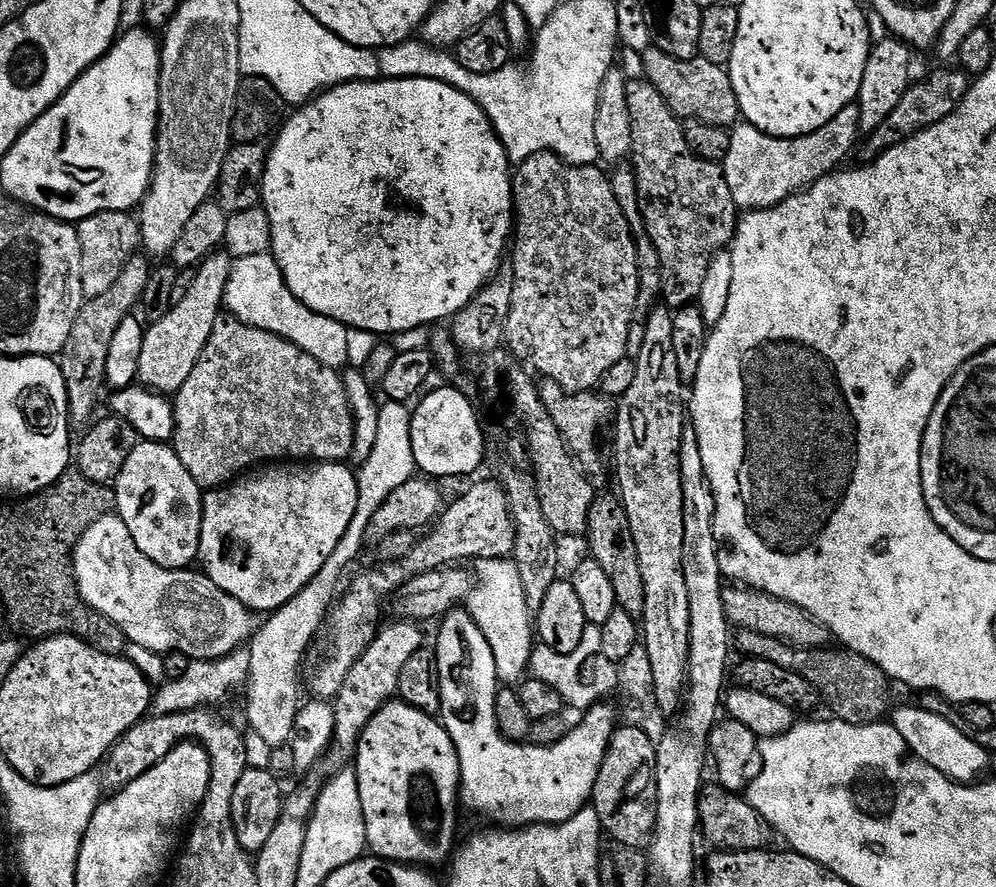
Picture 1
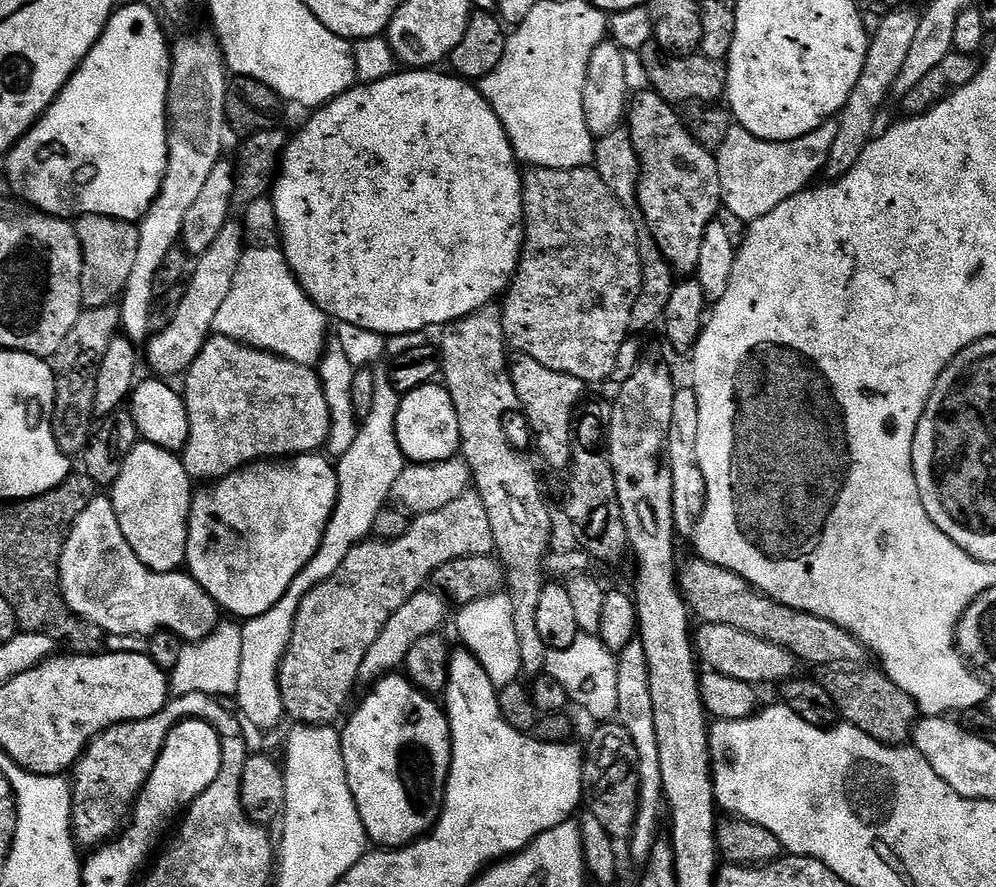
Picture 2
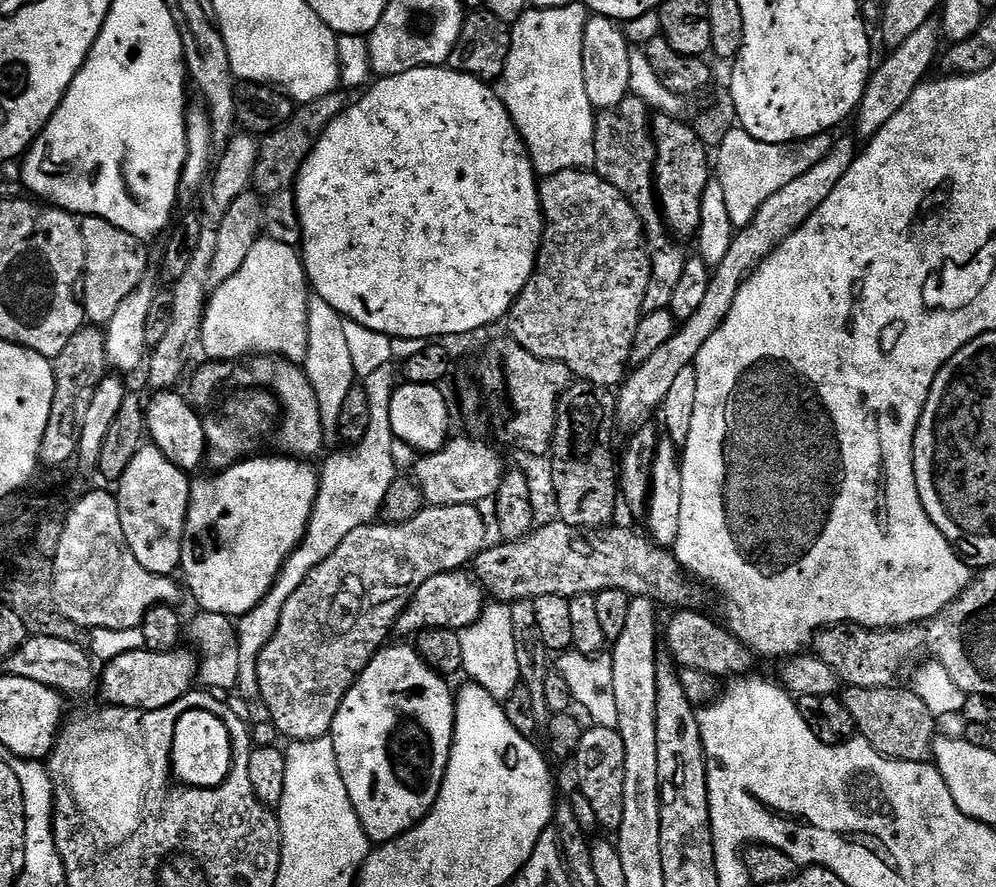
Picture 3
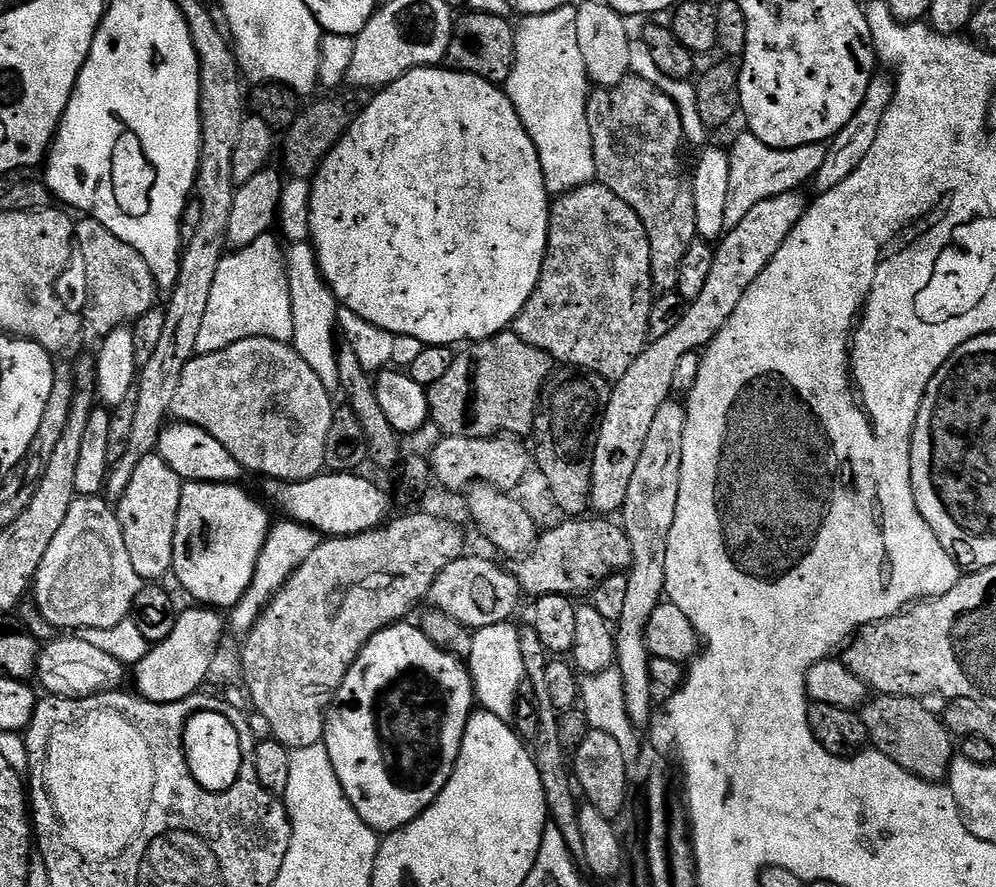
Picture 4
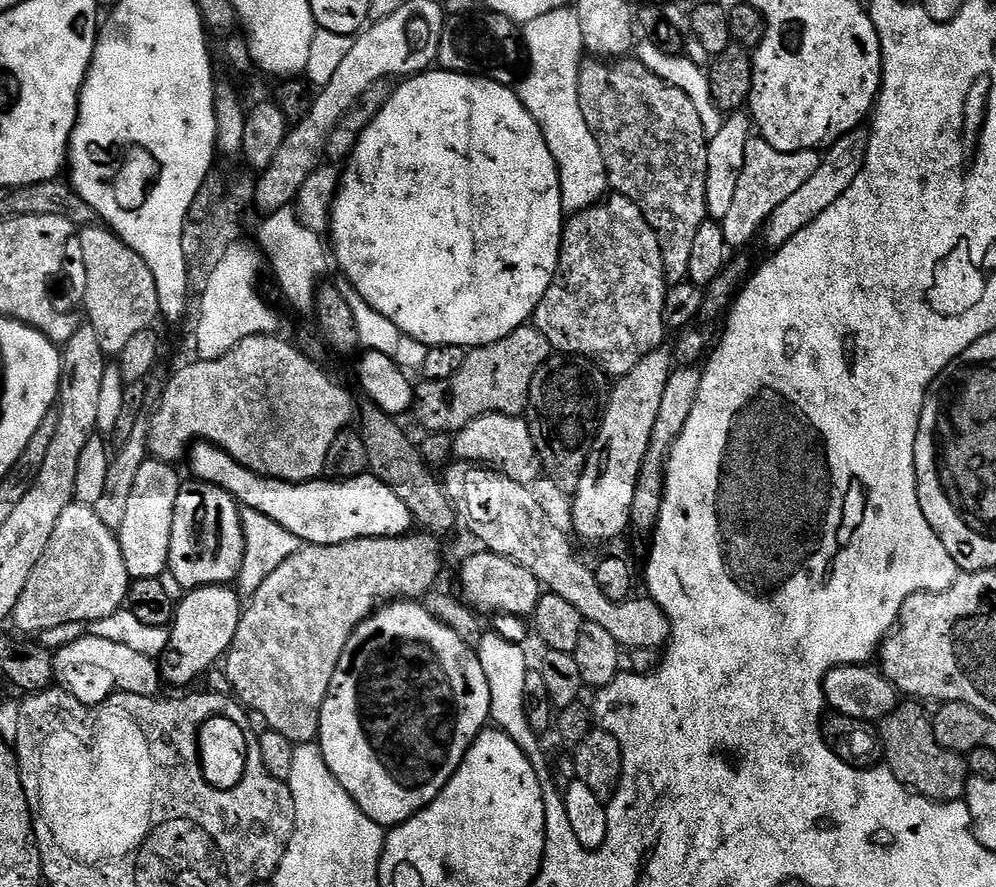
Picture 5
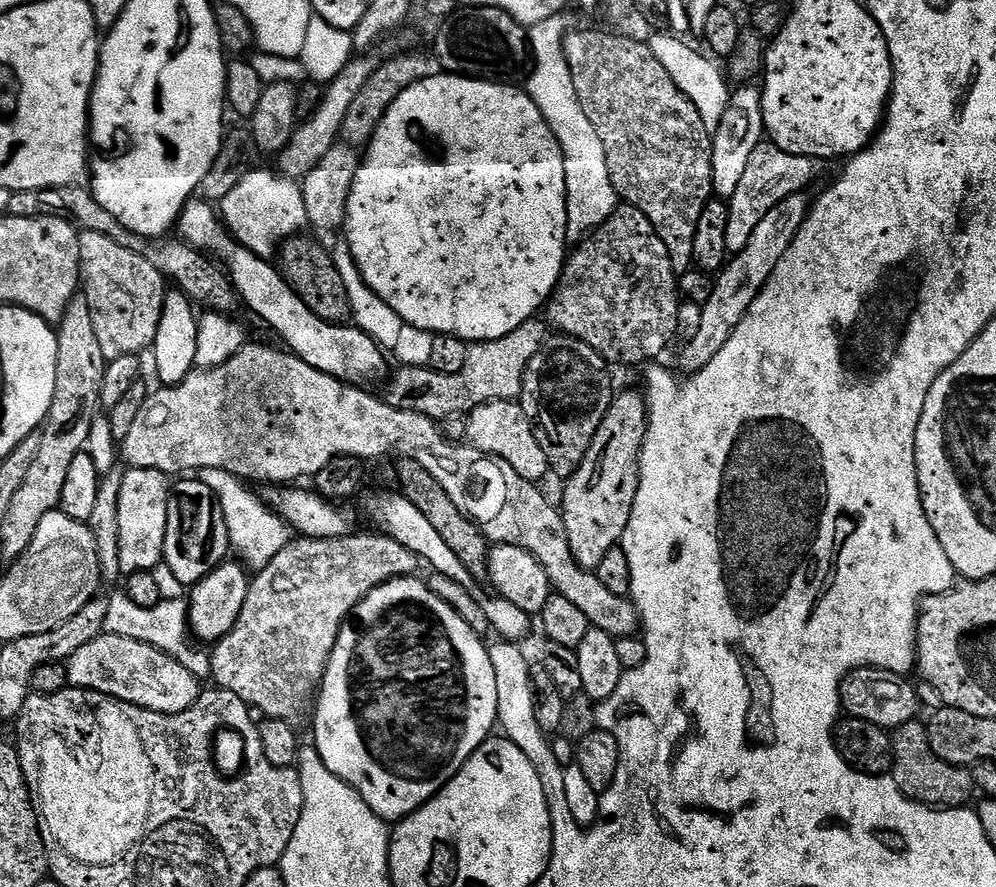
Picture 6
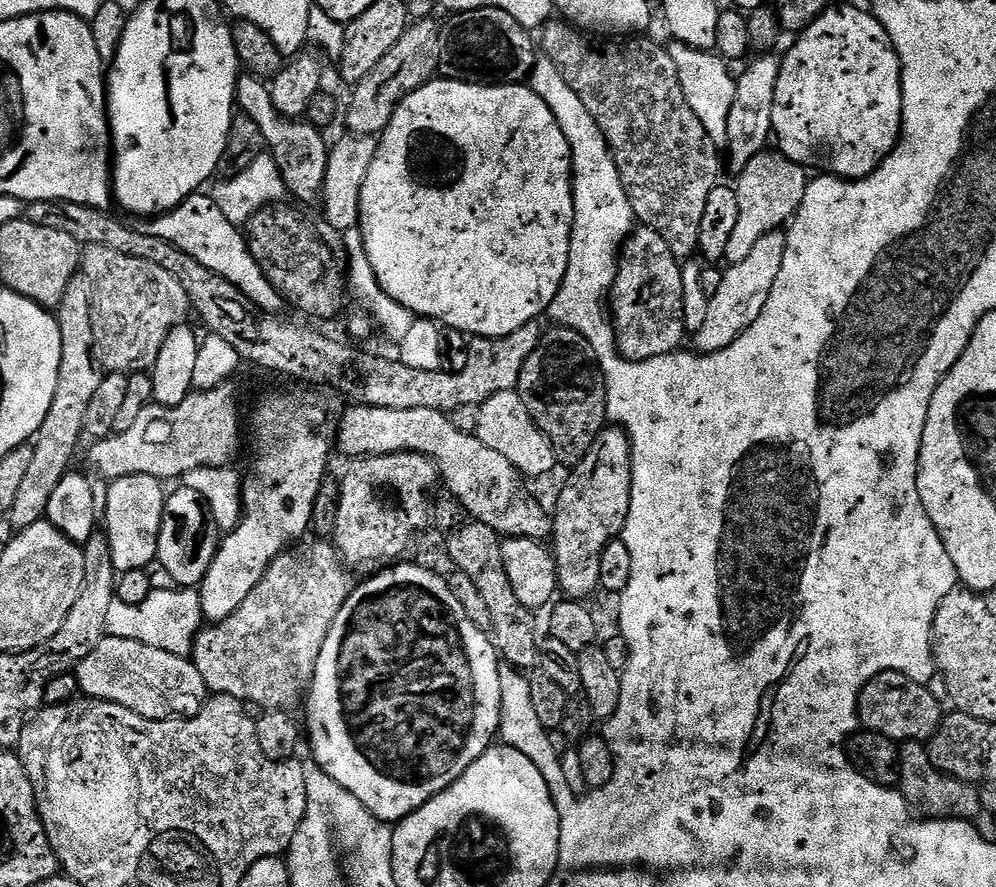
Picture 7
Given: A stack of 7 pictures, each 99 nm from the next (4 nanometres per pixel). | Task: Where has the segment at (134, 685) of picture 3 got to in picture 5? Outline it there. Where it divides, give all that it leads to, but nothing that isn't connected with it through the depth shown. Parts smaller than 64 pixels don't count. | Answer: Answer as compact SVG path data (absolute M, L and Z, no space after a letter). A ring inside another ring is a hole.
M211 584L185 591L183 595L184 601L175 605L168 645L158 660L161 677L172 684L192 684L223 661L228 655L228 647L234 642L234 634L238 634L242 611L241 597L232 586Z

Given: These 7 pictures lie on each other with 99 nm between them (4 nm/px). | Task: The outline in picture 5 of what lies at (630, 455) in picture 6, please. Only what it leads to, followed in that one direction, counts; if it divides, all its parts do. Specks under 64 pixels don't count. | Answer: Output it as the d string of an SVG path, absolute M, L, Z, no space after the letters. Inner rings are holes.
M671 351L651 352L642 358L642 362L638 362L638 366L634 366L634 370L630 370L630 374L619 377L611 389L600 430L596 433L596 440L582 470L582 482L578 482L572 496L571 531L592 544L616 540L624 531L629 531L638 474L650 446L650 434L658 418L662 393L666 391L666 378L670 378L673 367Z

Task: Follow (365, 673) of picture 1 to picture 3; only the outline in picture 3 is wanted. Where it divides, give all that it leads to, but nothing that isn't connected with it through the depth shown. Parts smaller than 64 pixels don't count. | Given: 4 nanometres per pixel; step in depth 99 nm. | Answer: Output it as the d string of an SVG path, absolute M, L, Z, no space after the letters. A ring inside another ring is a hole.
M467 571L443 572L419 588L418 594L406 606L394 625L394 632L400 638L415 638L428 628L469 628L480 617L486 607L486 596L479 583Z

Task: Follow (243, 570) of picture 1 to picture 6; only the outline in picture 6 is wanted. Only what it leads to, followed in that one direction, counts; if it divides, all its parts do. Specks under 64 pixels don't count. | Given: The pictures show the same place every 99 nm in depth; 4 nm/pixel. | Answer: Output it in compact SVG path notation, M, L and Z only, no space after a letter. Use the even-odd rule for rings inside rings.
M180 478L168 501L166 542L163 563L168 564L172 576L180 584L196 585L214 569L229 559L230 545L226 522L222 518L216 495L198 478ZM192 479L192 480L188 480Z

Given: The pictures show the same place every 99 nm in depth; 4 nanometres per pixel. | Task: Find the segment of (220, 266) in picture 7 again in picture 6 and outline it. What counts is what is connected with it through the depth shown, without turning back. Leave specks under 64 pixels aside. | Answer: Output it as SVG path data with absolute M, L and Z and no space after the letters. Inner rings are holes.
M203 198L189 200L180 214L178 232L179 228L179 239L190 248L212 258L221 256L224 259L223 267L243 307L248 307L266 327L273 328L281 340L279 343L293 356L302 358L306 366L314 366L314 370L322 370L322 374L330 374L330 378L338 378L344 384L383 385L389 379L390 367L384 357L387 356L385 349L376 344L374 338L367 336L361 328L331 324L318 318L318 314L314 314L314 310L310 310L310 306L306 306L306 302L294 294L292 287L284 280L283 271L277 265L275 268L272 260L258 258L232 239L217 209L209 201Z

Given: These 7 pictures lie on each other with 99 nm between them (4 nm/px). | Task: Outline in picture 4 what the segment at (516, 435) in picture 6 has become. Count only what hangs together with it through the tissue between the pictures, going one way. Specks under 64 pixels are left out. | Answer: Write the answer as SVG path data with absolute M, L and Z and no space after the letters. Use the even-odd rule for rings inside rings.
M497 434L494 436L491 436L490 439L486 438L466 438L465 436L444 436L443 439L441 439L441 444L437 446L436 449L433 450L433 452L430 452L430 459L432 461L432 475L434 477L435 483L437 485L441 484L444 488L449 488L450 491L456 492L461 488L461 490L467 489L469 486L479 482L481 484L489 484L490 486L494 486L495 488L501 489L501 490L516 490L519 489L523 482L523 476L527 474L528 470L530 469L530 448L528 445L528 448L523 439L517 438L515 436L506 436L503 434Z

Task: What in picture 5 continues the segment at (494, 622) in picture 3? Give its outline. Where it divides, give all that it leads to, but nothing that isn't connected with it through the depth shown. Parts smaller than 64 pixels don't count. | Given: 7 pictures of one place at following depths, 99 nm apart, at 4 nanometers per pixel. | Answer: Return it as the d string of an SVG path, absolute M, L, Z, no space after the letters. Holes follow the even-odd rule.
M485 634L480 639L478 655L482 662L482 670L486 670L486 682L490 682L490 706L492 714L491 723L499 731L505 734L516 743L528 756L528 761L534 766L536 776L541 784L551 785L552 772L548 769L548 760L540 749L541 737L526 722L526 710L524 709L524 674L529 671L530 664L524 657L525 649L514 642L506 642L506 638L495 634Z

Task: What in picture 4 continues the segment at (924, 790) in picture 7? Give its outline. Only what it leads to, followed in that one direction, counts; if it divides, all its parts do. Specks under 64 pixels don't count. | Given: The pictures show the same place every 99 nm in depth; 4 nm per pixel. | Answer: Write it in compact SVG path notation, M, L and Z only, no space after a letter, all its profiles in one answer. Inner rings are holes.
M876 694L859 709L859 713L866 722L868 739L875 751L890 758L890 762L898 762L902 770L938 784L948 779L948 767L954 759L954 737L943 719L937 713L935 716L924 704L927 703L923 699L914 696Z

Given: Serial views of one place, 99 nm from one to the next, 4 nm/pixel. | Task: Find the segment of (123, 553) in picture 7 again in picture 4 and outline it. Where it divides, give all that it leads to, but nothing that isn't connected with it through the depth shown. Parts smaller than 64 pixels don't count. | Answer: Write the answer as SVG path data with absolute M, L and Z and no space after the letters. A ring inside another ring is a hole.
M153 454L142 458L138 462L138 470L134 470L134 478L130 486L126 486L126 494L118 501L118 515L120 518L120 533L126 542L126 554L130 554L130 562L134 570L138 570L141 581L160 582L172 571L172 559L174 558L174 530L178 522L178 506L182 502L182 490L184 484L170 466L159 454Z

